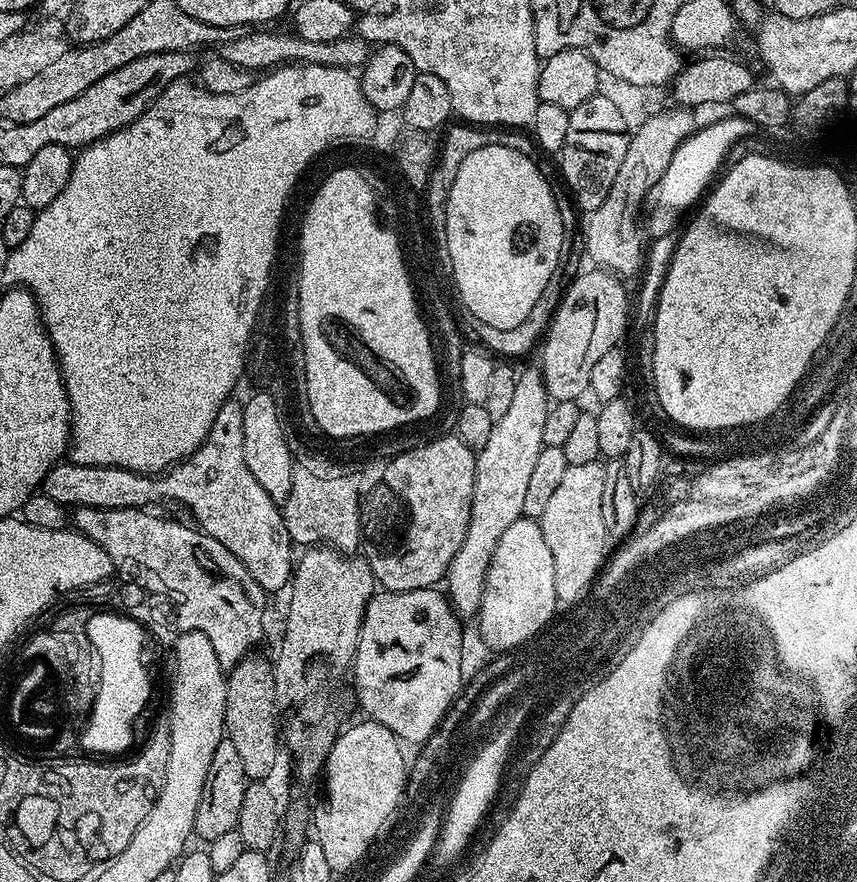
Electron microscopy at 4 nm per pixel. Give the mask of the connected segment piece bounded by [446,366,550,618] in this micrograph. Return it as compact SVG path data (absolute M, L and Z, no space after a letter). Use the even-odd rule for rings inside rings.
M532 366L525 372L521 371L510 407L504 417L494 421L486 446L482 446L476 452L470 526L466 530L466 538L458 554L454 554L450 562L446 577L446 595L461 617L475 617L479 613L484 593L484 579L494 558L498 540L502 538L502 534L506 534L506 530L515 520L524 516L522 501L530 487L530 477L534 465L538 463L538 454L545 448L542 429L549 407L548 391L539 367Z

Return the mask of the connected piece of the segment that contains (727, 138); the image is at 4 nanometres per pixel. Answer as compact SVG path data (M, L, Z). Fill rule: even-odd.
M734 114L729 115L729 117L718 120L706 127L704 125L699 127L674 152L668 169L664 172L664 176L662 176L654 191L656 203L651 203L646 222L647 231L651 237L653 235L660 238L668 235L682 214L705 195L704 190L707 187L708 189L711 187L717 174L721 171L725 156L734 142L739 140L740 137L753 137L757 133L756 124L748 119L742 119Z

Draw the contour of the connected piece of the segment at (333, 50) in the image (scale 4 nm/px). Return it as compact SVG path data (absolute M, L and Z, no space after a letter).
M248 30L234 42L221 44L218 54L226 62L230 62L239 68L245 68L253 74L264 74L269 70L275 70L281 66L295 64L317 64L318 66L330 66L331 68L346 68L349 70L363 69L370 55L368 41L360 36L349 34L338 38L334 42L306 42L306 38L289 32L264 32L268 30Z

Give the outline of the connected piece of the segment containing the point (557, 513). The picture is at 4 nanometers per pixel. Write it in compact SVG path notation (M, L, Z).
M600 460L583 466L568 466L565 476L540 516L540 529L556 558L556 586L565 600L575 599L586 587L592 572L603 569L610 556L610 537L602 522L602 489L606 483L604 464Z

